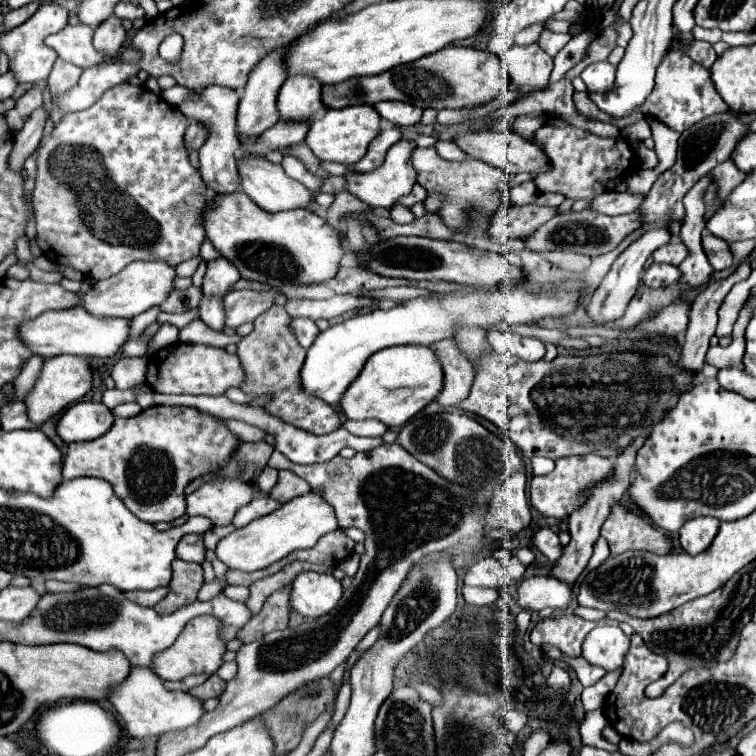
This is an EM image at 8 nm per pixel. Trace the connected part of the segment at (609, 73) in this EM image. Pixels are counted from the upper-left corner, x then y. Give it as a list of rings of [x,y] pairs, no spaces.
[[[600,61],[600,63],[592,63],[588,65],[580,77],[588,87],[588,93],[604,93],[608,89],[612,89],[612,83],[616,79],[616,67],[610,65],[608,61]]]

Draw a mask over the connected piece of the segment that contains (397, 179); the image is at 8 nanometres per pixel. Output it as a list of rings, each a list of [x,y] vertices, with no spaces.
[[[402,139],[402,141],[394,143],[388,149],[386,161],[376,171],[372,171],[372,173],[354,173],[354,171],[348,171],[346,173],[346,181],[348,181],[346,189],[352,195],[356,195],[358,199],[362,199],[364,203],[368,203],[370,207],[386,207],[386,209],[390,209],[398,201],[398,197],[408,195],[412,191],[414,183],[416,183],[418,173],[416,173],[414,165],[412,165],[412,151],[414,151],[414,147],[416,147],[414,141],[404,141]]]

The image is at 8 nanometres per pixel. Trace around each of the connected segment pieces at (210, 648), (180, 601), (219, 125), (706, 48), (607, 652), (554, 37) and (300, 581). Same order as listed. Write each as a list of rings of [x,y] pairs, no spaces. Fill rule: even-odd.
[[[194,617],[190,619],[180,637],[174,641],[172,647],[168,647],[166,651],[158,653],[154,659],[152,659],[152,671],[160,677],[160,679],[184,679],[188,675],[194,675],[194,673],[216,673],[216,669],[222,665],[222,655],[226,651],[226,645],[224,641],[218,639],[218,625],[220,621],[216,617]]]
[[[180,559],[172,561],[172,581],[168,585],[168,595],[156,603],[154,611],[160,615],[176,611],[176,607],[196,601],[196,595],[202,587],[202,567],[196,563],[186,563]]]
[[[208,87],[198,93],[200,99],[192,103],[182,103],[180,111],[204,123],[210,131],[206,143],[200,147],[200,175],[206,187],[214,193],[234,193],[238,191],[238,171],[236,171],[236,155],[240,149],[238,137],[236,137],[236,109],[238,109],[238,93],[228,87]]]
[[[694,41],[692,47],[690,47],[690,51],[688,51],[688,55],[694,61],[700,61],[706,69],[710,69],[712,63],[714,63],[714,59],[716,59],[716,53],[714,53],[712,45],[710,43],[704,43],[704,41]]]
[[[600,625],[592,629],[584,641],[582,655],[606,671],[622,665],[622,659],[630,647],[630,639],[622,633],[620,627]]]
[[[544,31],[538,39],[538,45],[550,55],[550,57],[556,57],[556,53],[564,47],[564,33],[550,33],[550,31]]]
[[[300,573],[292,581],[290,607],[304,617],[320,617],[336,607],[342,595],[342,585],[332,575]]]

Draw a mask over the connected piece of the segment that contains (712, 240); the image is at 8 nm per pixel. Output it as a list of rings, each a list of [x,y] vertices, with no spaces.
[[[704,231],[704,235],[702,235],[702,247],[704,247],[704,253],[708,255],[710,265],[712,265],[716,271],[722,271],[722,269],[732,267],[734,257],[732,257],[730,245],[724,243],[724,239],[716,239],[714,235],[708,235],[708,233]]]

